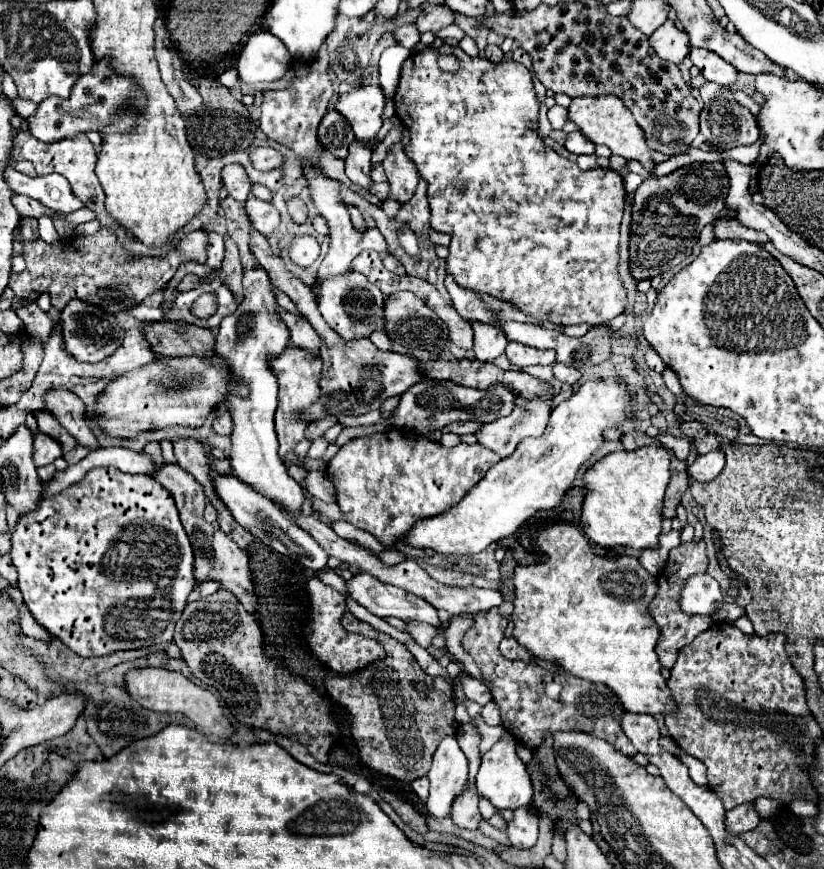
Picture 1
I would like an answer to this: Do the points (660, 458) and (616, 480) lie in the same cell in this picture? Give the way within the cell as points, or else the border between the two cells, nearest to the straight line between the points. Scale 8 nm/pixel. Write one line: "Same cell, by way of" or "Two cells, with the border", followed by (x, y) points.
Same cell, by way of (643, 483)

